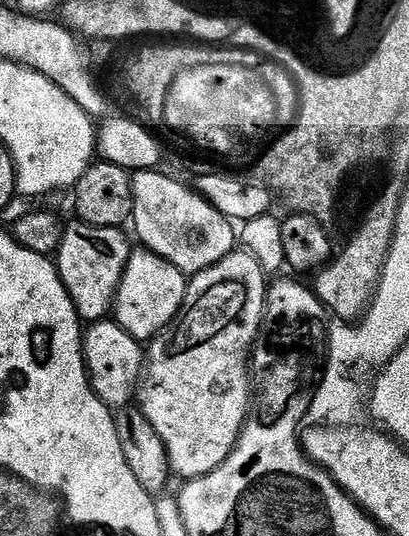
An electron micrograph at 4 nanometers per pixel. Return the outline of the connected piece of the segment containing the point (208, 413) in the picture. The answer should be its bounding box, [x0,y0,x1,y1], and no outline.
[140,280,263,480]

